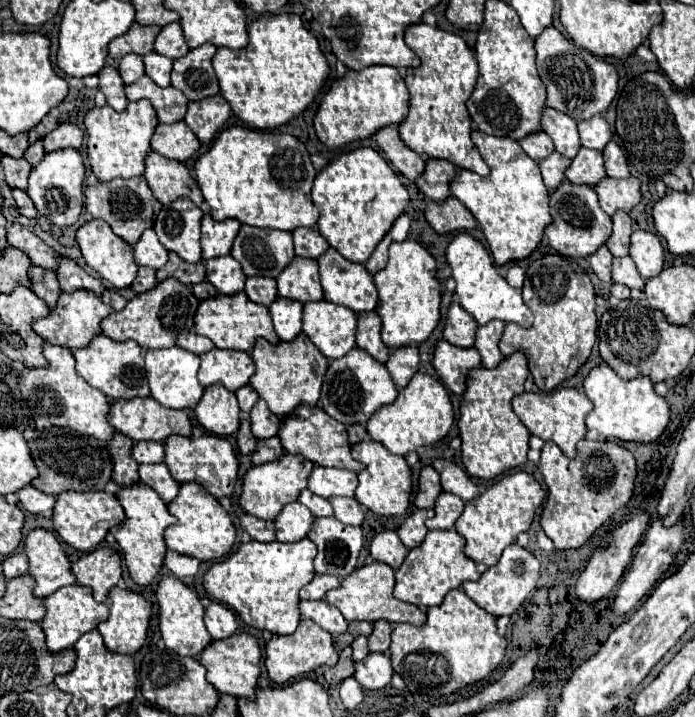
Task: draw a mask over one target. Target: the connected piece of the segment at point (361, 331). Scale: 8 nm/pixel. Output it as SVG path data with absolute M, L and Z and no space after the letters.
M376 312L358 314L358 332L356 332L358 348L366 350L374 360L384 364L390 356L390 348L382 342L380 328L382 328L382 320L378 318Z

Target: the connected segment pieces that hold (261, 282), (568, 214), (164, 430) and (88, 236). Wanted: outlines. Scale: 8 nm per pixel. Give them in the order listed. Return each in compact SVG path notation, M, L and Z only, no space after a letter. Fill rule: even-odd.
M252 276L246 280L246 288L244 292L248 294L250 300L262 304L262 306L270 306L270 302L274 302L274 298L278 298L278 288L276 288L276 280L272 278L262 278L262 276Z
M566 180L556 192L552 192L550 212L554 216L554 224L550 224L544 234L560 256L586 258L604 246L612 234L612 218L598 206L598 196L590 186L574 186Z
M132 398L132 400L118 400L112 404L110 408L110 424L126 434L128 438L136 440L136 442L164 442L168 436L172 434L180 434L180 436L192 436L192 422L186 416L186 412L182 410L170 410L164 408L162 404L154 402L154 398Z
M90 220L86 222L78 234L76 234L76 240L78 240L78 246L86 258L86 264L90 268L94 268L104 280L108 280L114 288L128 288L134 278L136 278L136 272L138 272L138 264L134 260L134 250L128 242L124 242L120 236L116 236L112 232L112 228L104 222L104 220Z

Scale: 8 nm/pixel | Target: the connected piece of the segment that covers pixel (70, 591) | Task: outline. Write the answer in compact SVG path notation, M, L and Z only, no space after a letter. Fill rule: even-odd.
M72 584L54 592L52 596L44 598L44 604L46 604L46 616L42 620L42 630L46 634L46 644L50 652L72 648L82 634L86 634L88 630L94 630L100 622L104 622L110 616L108 606L96 602L92 598L92 590L80 584Z

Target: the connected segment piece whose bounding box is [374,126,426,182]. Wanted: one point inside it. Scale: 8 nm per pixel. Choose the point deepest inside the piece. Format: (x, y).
(411, 164)

